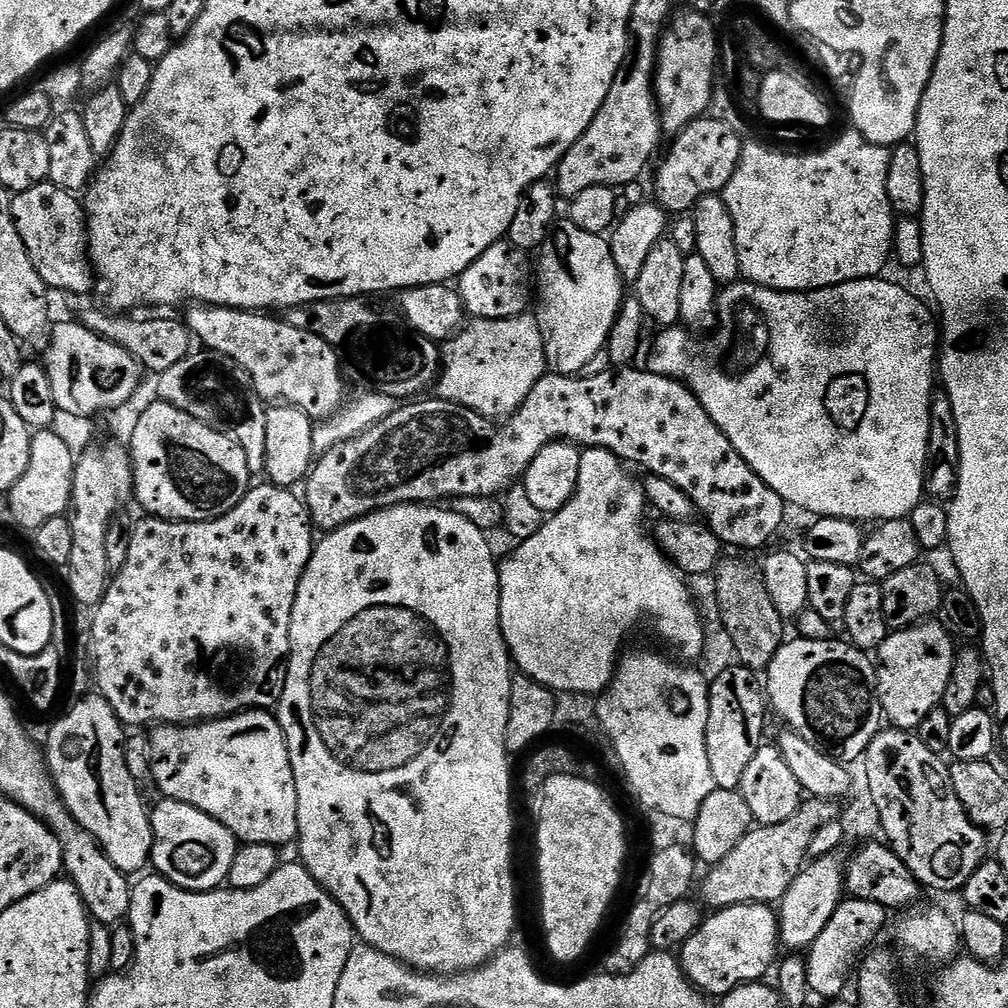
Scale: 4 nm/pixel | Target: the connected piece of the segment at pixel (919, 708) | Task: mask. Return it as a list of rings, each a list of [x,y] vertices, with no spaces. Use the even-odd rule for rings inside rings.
[[[936,622],[893,631],[878,650],[876,693],[880,695],[880,707],[889,725],[905,730],[919,729],[922,718],[930,710],[941,707],[958,644],[952,641],[953,633],[943,623],[932,623]]]

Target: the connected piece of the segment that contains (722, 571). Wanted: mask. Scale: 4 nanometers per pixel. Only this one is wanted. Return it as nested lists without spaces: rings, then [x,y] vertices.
[[[727,557],[721,559],[713,575],[720,619],[734,641],[741,665],[757,674],[767,671],[774,654],[784,643],[786,622],[770,599],[761,571],[744,560]]]

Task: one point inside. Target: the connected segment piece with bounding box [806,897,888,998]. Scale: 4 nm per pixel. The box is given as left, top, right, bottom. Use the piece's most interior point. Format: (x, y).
(832, 960)

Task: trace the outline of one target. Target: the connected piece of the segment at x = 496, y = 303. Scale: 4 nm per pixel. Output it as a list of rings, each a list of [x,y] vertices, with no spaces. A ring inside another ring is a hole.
[[[507,238],[490,246],[490,250],[458,278],[465,313],[477,320],[505,320],[525,315],[534,300],[534,264],[528,260],[531,260],[529,253],[511,244]]]

